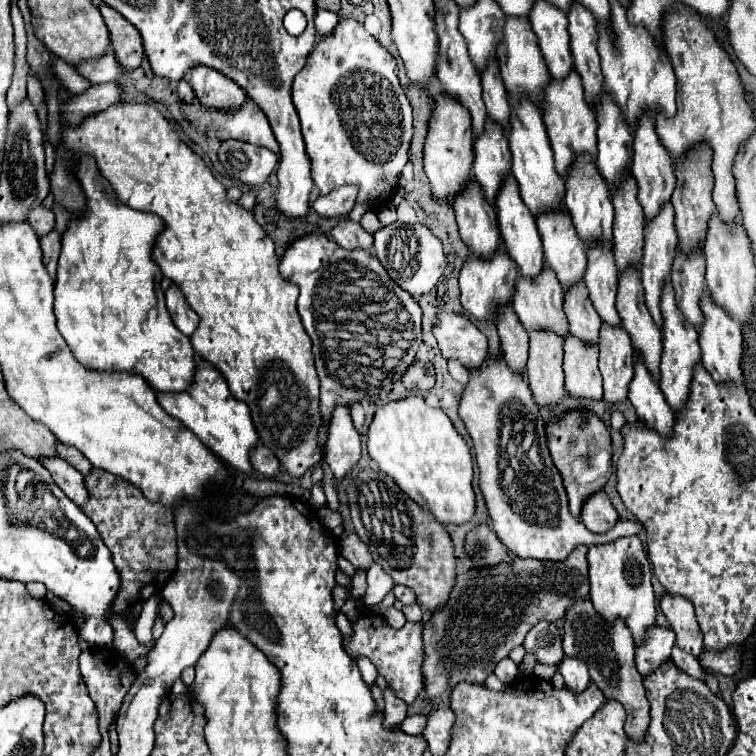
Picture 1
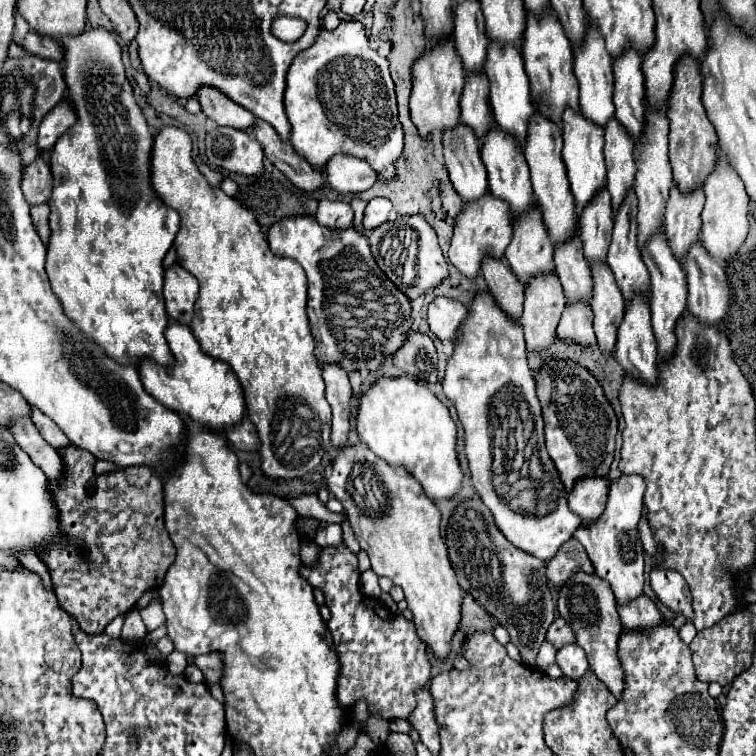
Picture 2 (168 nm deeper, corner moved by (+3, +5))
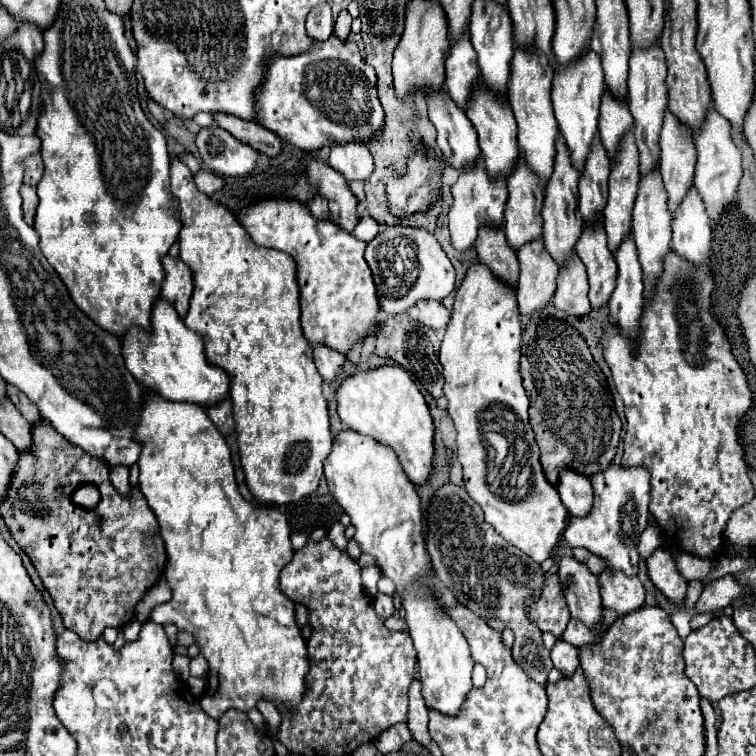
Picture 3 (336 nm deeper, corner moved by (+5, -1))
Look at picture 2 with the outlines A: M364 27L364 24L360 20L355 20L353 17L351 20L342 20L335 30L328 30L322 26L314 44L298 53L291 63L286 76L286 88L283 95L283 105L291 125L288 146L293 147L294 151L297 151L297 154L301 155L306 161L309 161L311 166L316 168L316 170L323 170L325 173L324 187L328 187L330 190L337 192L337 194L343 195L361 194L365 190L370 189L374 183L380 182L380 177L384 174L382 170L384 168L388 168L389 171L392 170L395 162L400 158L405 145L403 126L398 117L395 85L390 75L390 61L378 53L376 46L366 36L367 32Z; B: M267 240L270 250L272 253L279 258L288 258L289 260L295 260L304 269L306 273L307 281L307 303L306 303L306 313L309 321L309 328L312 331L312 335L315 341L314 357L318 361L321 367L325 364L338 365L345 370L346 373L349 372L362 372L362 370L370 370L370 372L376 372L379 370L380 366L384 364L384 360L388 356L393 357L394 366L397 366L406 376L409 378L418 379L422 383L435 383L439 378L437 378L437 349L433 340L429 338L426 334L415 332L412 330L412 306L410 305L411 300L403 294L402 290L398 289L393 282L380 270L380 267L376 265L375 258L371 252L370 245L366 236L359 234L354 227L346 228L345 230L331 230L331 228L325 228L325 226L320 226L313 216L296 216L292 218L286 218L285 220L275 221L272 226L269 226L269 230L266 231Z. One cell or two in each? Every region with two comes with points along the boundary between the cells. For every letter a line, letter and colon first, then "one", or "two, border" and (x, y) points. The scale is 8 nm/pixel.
A: two, border (324, 171), (327, 162), (336, 153), (340, 152), (360, 157), (380, 175)
B: two, border (412, 331), (406, 335), (402, 345), (393, 356)

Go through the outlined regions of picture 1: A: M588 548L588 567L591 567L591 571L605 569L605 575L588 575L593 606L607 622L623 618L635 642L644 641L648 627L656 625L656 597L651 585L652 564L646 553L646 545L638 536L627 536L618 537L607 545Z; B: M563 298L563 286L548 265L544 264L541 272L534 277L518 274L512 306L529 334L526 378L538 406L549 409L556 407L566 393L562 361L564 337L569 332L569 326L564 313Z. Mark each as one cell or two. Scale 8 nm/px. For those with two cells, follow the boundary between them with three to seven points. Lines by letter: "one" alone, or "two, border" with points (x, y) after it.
A: one
B: two, border (528, 331), (536, 328), (550, 329), (563, 338)

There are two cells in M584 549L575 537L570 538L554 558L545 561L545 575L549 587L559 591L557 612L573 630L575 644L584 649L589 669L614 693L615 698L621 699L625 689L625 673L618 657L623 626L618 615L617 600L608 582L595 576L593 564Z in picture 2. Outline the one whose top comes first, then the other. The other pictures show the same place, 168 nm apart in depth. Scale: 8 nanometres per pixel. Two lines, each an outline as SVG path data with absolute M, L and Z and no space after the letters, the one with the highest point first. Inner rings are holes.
M575 537L566 541L554 558L545 561L545 575L551 589L559 591L575 572L584 571L592 575L595 569L586 550Z
M575 572L574 576L559 590L556 604L559 617L569 623L578 644L586 653L589 669L596 674L598 680L607 686L614 697L621 699L625 689L625 673L618 657L618 643L622 636L623 626L618 615L617 600L608 582L598 576Z

